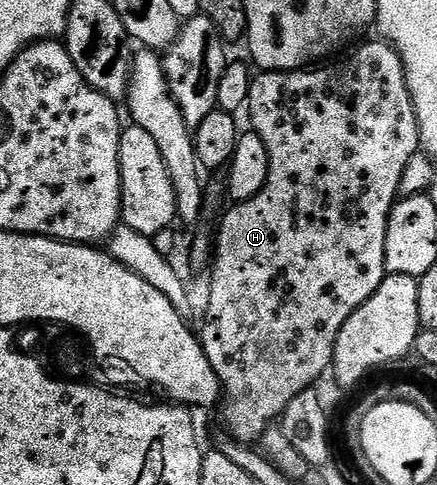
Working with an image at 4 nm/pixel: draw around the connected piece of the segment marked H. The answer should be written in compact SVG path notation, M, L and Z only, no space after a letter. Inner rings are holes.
M378 41L379 43L363 43L360 42L354 48L355 52L348 57L344 63L335 63L332 67L320 66L318 69L300 69L297 71L268 71L266 73L259 73L254 76L251 84L251 92L247 98L247 106L245 108L246 114L251 114L250 126L253 128L255 134L261 137L261 141L265 141L265 149L269 149L269 177L265 181L265 185L261 189L261 193L257 193L249 201L244 203L236 203L228 206L227 216L223 219L223 224L219 227L219 243L214 244L213 247L213 266L211 271L211 304L207 307L207 324L201 330L201 342L203 345L203 352L205 357L209 357L209 365L213 365L213 373L217 373L219 378L219 386L221 388L221 408L223 407L223 423L226 434L230 435L232 439L238 439L240 443L251 445L259 439L267 431L267 426L271 422L278 420L282 416L283 410L289 405L289 401L293 401L293 397L297 397L297 393L306 391L316 386L315 382L322 377L323 374L328 374L329 368L332 366L335 357L335 342L341 333L341 325L345 325L345 321L349 321L349 317L361 305L365 305L365 301L369 301L369 297L373 297L373 293L377 293L377 289L381 285L381 281L387 275L385 269L385 233L389 225L389 213L392 207L397 202L399 195L399 186L401 185L401 173L405 173L405 165L409 165L409 157L413 157L420 150L419 145L419 126L417 125L417 117L413 109L413 101L411 94L407 88L405 81L405 69L401 57L391 48L391 44L386 41Z

